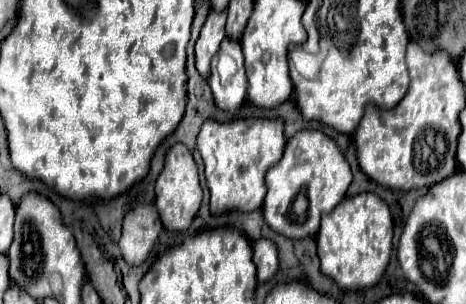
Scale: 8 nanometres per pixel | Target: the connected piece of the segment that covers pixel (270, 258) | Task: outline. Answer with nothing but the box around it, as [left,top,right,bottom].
[252,239,278,283]

